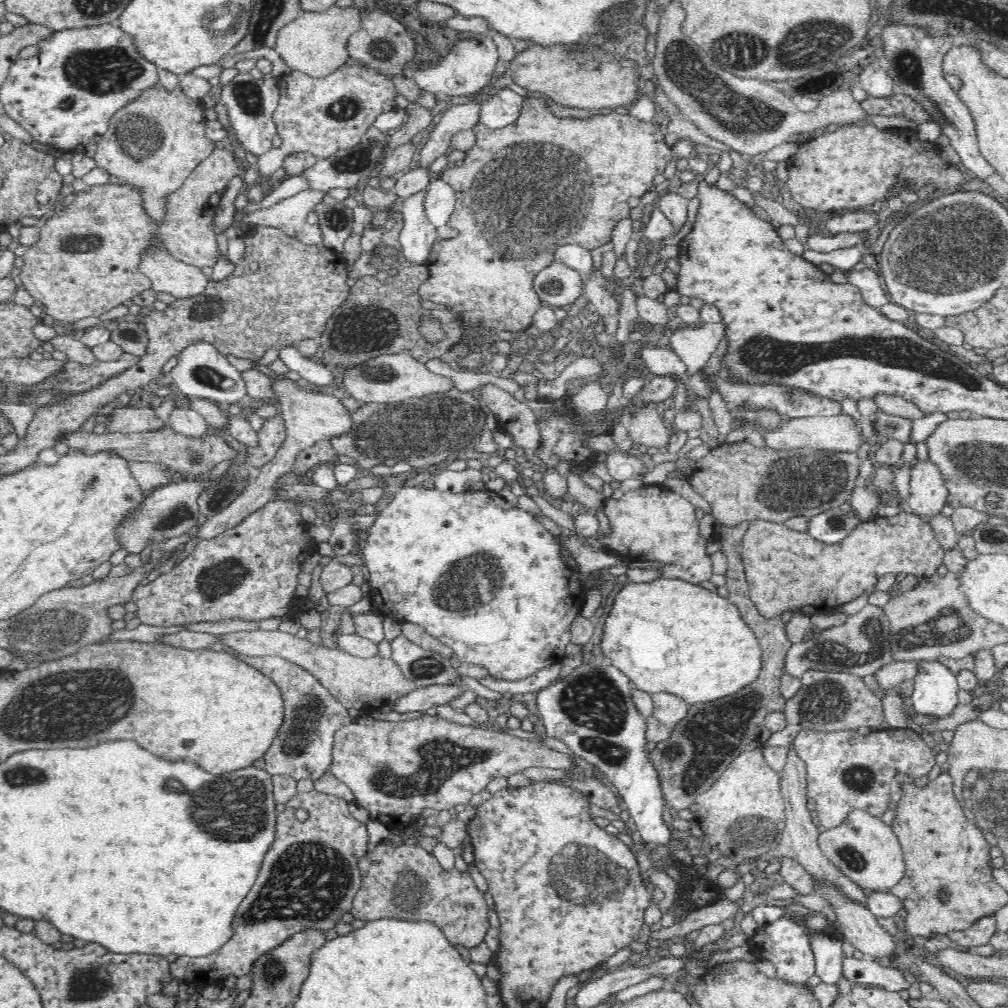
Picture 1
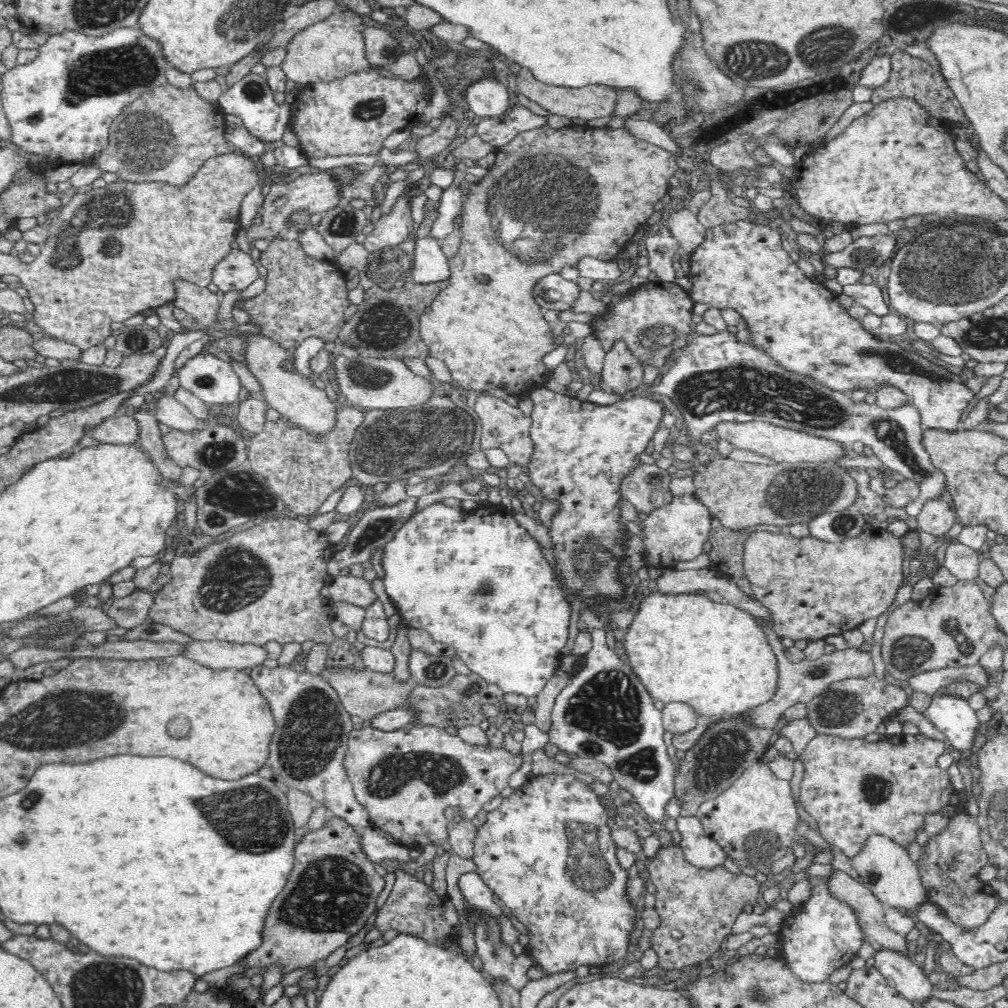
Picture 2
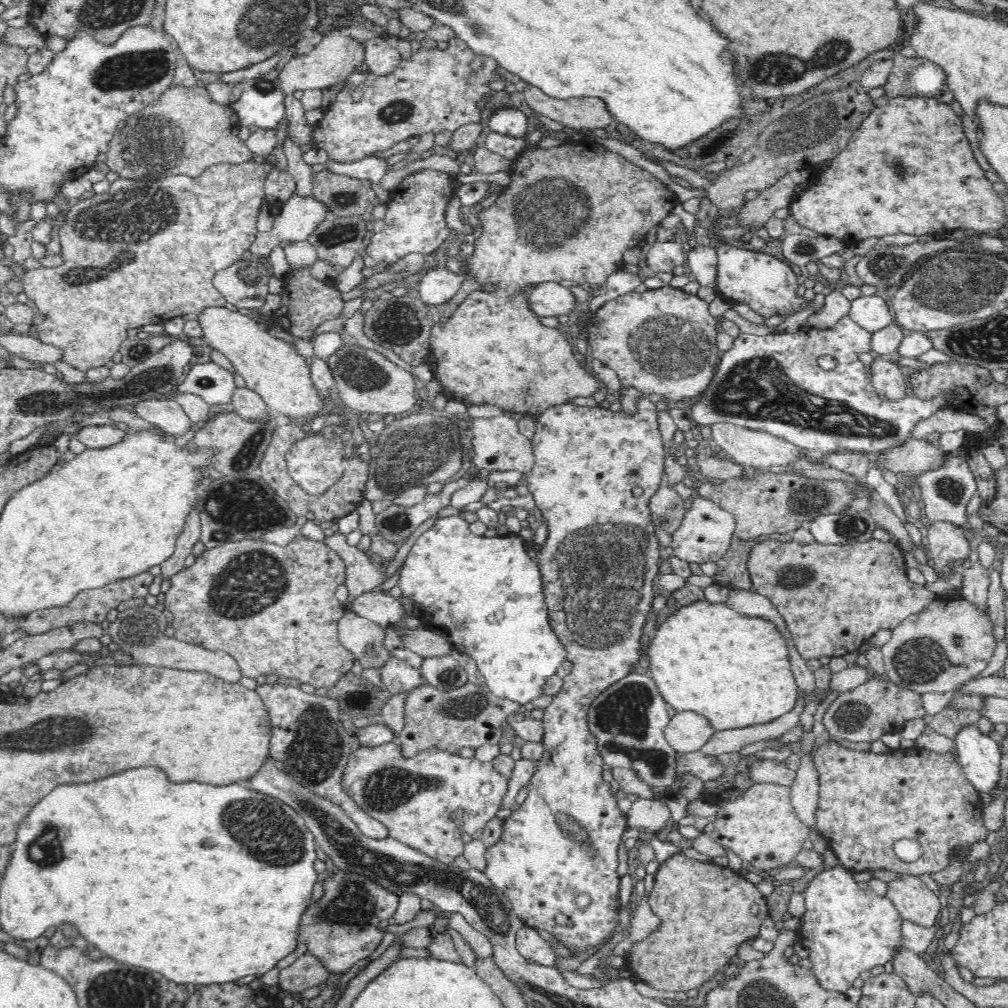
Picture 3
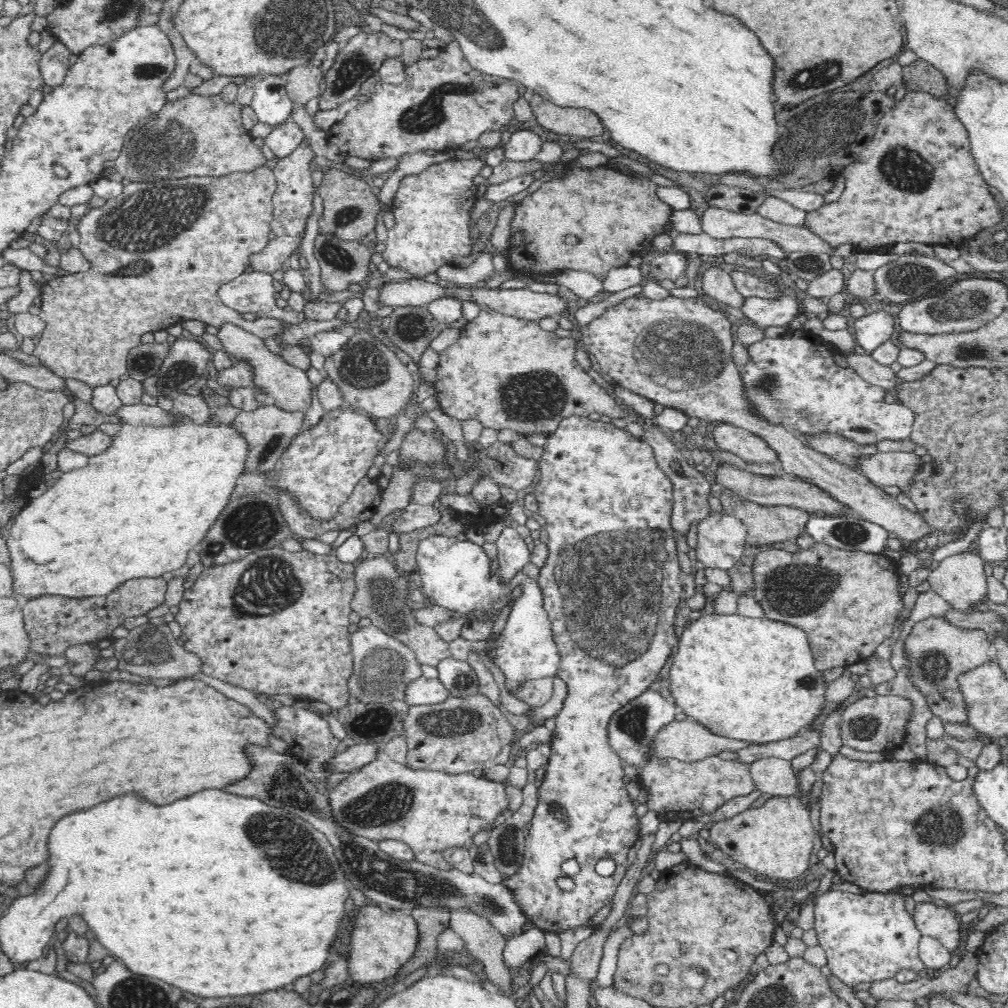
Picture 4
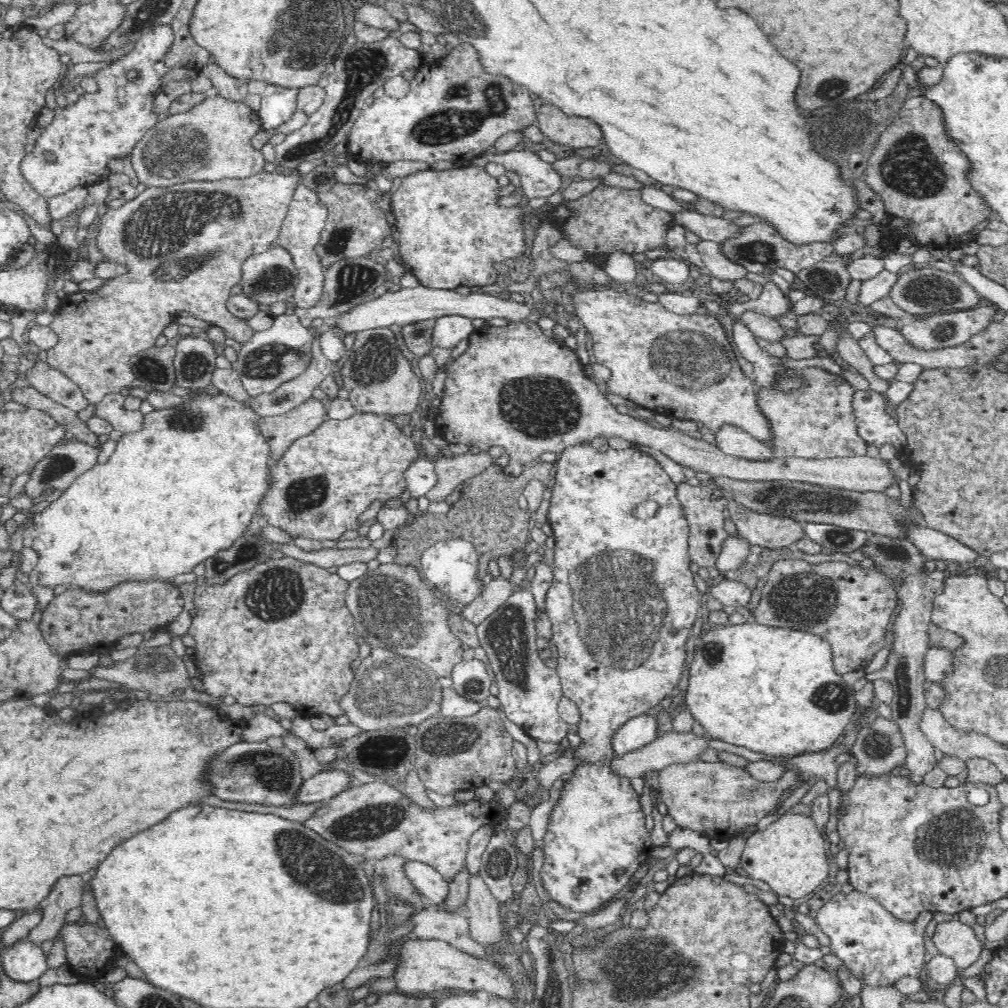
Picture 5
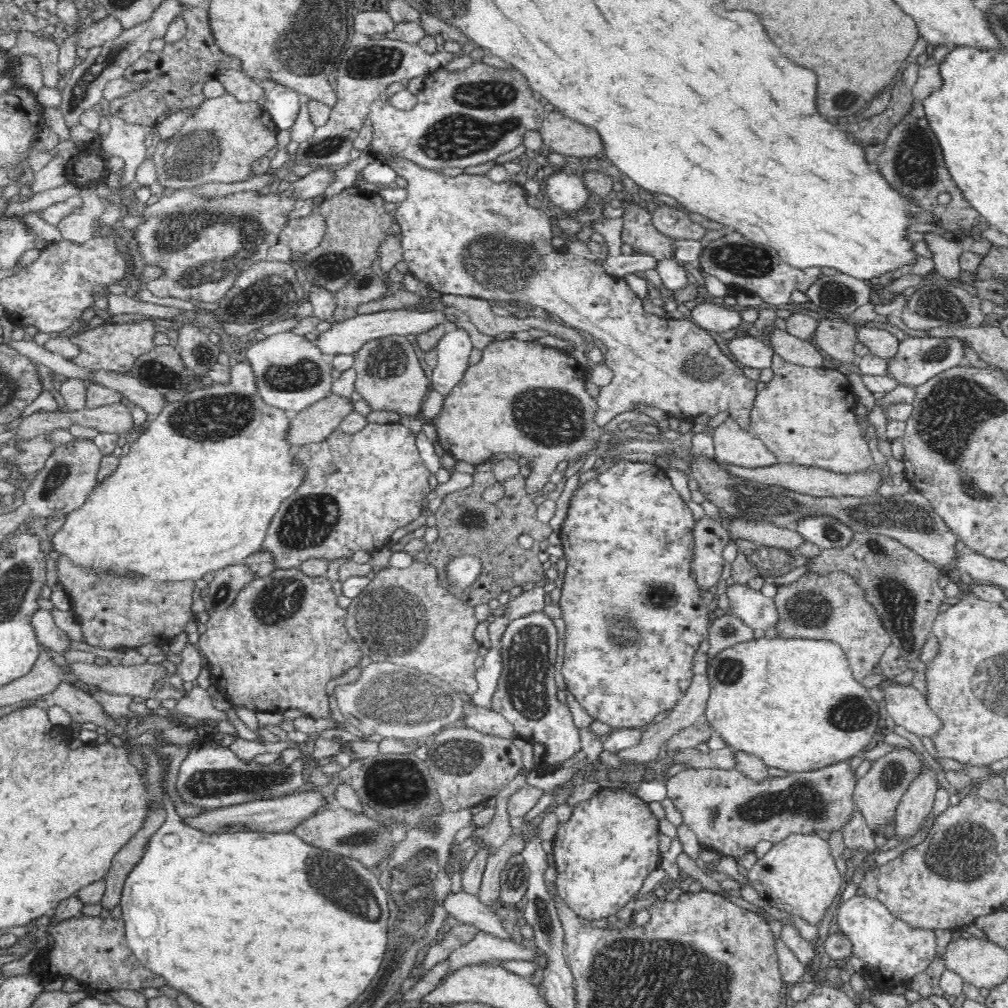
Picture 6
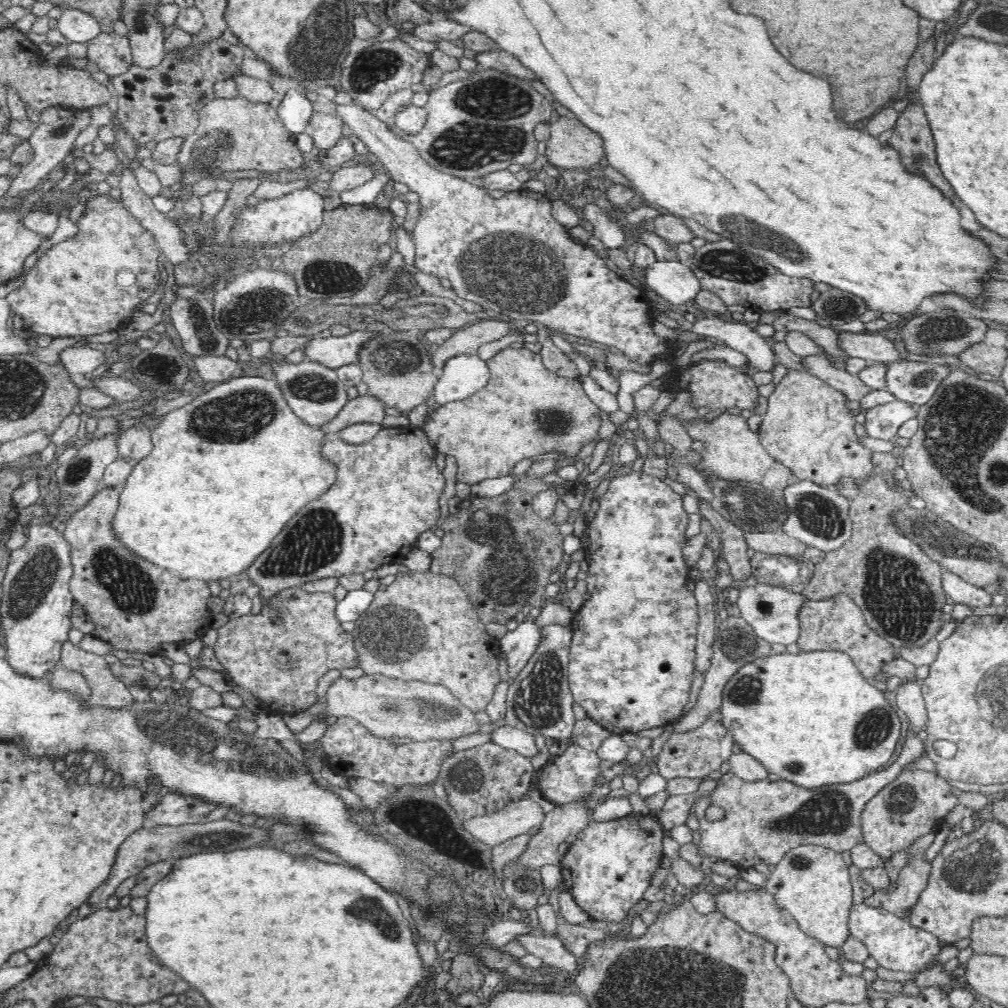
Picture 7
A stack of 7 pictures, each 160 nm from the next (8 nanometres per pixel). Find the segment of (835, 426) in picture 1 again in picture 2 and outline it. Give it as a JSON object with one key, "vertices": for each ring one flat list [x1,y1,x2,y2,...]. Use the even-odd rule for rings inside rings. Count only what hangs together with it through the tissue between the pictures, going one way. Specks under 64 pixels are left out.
{"vertices":[[722,421,715,426,713,434,717,438,727,440,734,448,749,450,779,463,791,465,800,465,808,461,840,460,846,456,846,447,850,447,836,439,762,421]]}

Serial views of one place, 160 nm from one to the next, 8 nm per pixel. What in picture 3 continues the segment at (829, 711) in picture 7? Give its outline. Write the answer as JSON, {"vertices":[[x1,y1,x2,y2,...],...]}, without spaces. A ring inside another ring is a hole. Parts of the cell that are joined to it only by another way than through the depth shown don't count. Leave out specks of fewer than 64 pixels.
{"vertices":[[706,599,698,600,698,602,690,602,686,606,672,603,668,610,664,611,664,616,660,618,660,622,656,624,654,636,644,646,644,654,648,658,648,662,646,663,649,670,648,674,655,682,657,691,664,699,664,702,671,708,674,708,674,710,694,711,706,717,714,729,740,728,769,721,776,718,779,714,784,714,787,710,790,710,794,706,797,697,798,686,790,670,787,648,785,647,785,642,782,641,782,637,776,633,776,629,770,625,770,622,760,618,740,615,733,608,730,608,728,604,712,603]]}

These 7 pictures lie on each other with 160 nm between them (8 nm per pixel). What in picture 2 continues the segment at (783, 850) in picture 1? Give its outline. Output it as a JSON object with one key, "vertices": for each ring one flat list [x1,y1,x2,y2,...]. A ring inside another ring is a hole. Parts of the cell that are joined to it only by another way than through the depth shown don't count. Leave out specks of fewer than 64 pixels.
{"vertices":[[830,866,830,872,828,876,824,878,826,880,826,888,832,898,847,904,854,913,854,916,858,925,858,928,863,934,862,942,870,944,875,949,878,947,890,947,898,951,902,951,905,956,908,956,908,948,906,947,906,939,900,933,894,932,886,924,886,914,888,908,886,904,878,900,866,887,864,883,857,882,854,878,851,878,846,872,842,870,836,870]]}

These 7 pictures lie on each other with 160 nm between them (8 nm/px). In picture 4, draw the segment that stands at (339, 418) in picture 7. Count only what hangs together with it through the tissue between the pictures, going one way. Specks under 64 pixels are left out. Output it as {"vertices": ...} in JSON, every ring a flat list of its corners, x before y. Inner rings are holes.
{"vertices":[[265,404,253,411,241,411,229,426,239,434,247,444,247,455,243,462,244,470,255,470,263,467,266,462,266,453,276,449,276,456,285,452,297,432,304,428,305,412,286,412,273,404],[264,460,264,462,262,462]]}

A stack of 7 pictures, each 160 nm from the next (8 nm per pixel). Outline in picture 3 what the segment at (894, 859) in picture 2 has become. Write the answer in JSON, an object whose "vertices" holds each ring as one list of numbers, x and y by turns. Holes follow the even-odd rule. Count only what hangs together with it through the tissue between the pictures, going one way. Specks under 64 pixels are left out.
{"vertices":[[902,871,896,874,896,878,884,881,884,886,886,898,902,919,935,929,939,919,940,901,919,875]]}

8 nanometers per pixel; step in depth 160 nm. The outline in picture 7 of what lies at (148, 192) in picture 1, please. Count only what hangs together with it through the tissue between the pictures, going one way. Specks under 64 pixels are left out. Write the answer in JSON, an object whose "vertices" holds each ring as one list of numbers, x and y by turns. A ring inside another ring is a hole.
{"vertices":[[218,98,207,100,198,111,197,126,186,140,182,140,182,147,174,160,177,165,178,178,185,186,192,186,196,181,210,180,210,176,230,176,230,172,240,170,258,170,265,174,278,172,282,169,296,170,304,168,302,152,296,147,296,139,284,126,277,110,270,103,253,103,247,98]]}

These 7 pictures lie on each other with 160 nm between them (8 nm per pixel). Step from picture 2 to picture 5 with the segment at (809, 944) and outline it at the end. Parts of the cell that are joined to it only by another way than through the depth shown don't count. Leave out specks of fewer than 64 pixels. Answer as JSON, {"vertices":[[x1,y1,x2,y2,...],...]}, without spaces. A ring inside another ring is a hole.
{"vertices":[[855,890,827,897,814,916,827,936,831,952,861,985,893,986,903,977,917,978,924,970,924,932,935,916,926,909,921,910,913,921,900,919,871,896]]}

